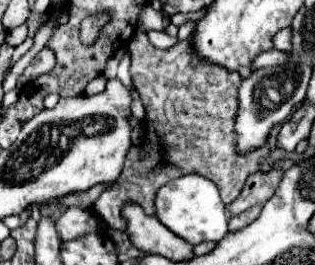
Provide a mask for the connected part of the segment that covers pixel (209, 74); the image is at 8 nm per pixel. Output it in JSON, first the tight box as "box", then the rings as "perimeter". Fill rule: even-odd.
{"box":[93,31,271,231],"perimeter":[[[137,31],[127,47],[131,51],[131,79],[145,105],[145,141],[129,149],[119,179],[93,203],[97,217],[101,217],[109,229],[125,231],[125,217],[121,215],[125,203],[137,203],[147,215],[155,215],[153,199],[157,191],[167,181],[185,173],[207,177],[217,185],[223,203],[233,203],[239,197],[245,179],[257,171],[259,161],[271,151],[267,145],[247,157],[237,157],[235,153],[233,125],[241,75],[201,59],[193,51],[191,37],[161,51],[149,43],[143,31]]]}

